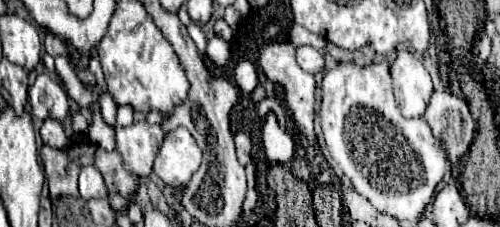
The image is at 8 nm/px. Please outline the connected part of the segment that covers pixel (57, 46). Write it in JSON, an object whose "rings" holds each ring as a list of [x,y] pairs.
{"rings":[[[49,34],[49,36],[45,38],[45,52],[51,54],[51,56],[67,56],[65,44],[63,44],[59,38],[55,38],[53,34]]]}

